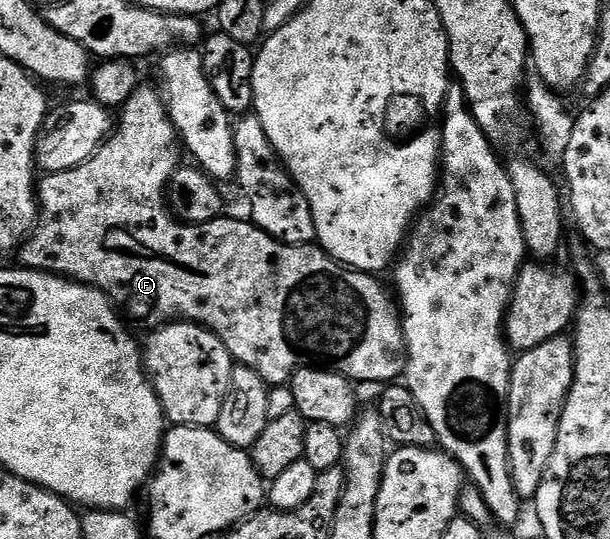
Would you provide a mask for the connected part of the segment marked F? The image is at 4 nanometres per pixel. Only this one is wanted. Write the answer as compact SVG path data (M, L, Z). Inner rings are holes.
M140 86L124 101L118 114L120 115L117 115L117 122L114 124L111 134L81 165L77 165L73 169L65 169L61 173L44 174L38 180L39 217L30 236L23 240L17 251L17 256L19 255L20 261L23 262L20 264L24 268L33 271L49 271L56 275L62 275L65 279L73 279L76 283L84 283L86 287L96 287L132 324L134 324L133 322L144 323L147 329L154 329L163 326L164 323L176 321L200 323L222 341L225 349L231 354L232 360L238 366L253 369L253 373L257 373L269 385L290 384L291 376L296 371L312 365L322 365L324 368L344 375L346 379L350 379L356 384L381 383L380 385L387 385L402 376L403 369L407 366L407 348L403 337L401 311L389 291L389 296L387 296L386 289L375 280L378 278L374 274L343 266L318 245L298 247L277 241L246 218L243 220L220 217L208 223L185 223L176 219L168 204L166 193L167 184L171 182L173 173L181 166L181 160L179 160L181 144L173 121L167 112L167 107L163 103L163 96L154 86Z

